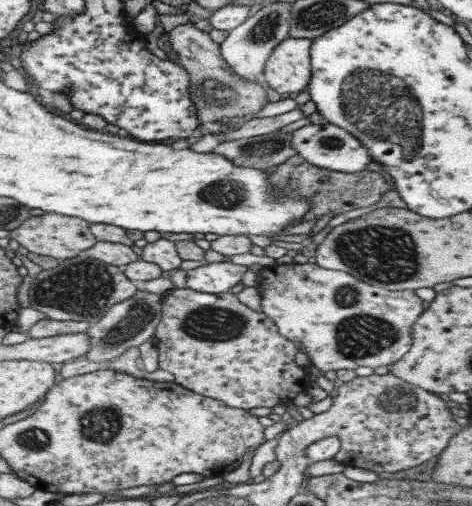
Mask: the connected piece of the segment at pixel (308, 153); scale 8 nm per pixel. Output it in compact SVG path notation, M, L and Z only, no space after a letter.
M309 124L292 131L292 146L308 163L322 169L344 173L358 173L372 163L372 156L360 140L340 126L330 124Z

